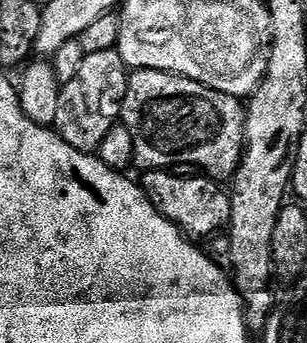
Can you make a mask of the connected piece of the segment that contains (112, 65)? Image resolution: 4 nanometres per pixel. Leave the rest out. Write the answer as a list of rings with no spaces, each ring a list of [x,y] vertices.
[[[117,50],[86,55],[76,77],[61,84],[60,105],[56,105],[53,130],[58,132],[64,142],[72,145],[72,149],[87,153],[98,152],[104,137],[108,137],[108,129],[119,122],[129,80],[126,62]]]

